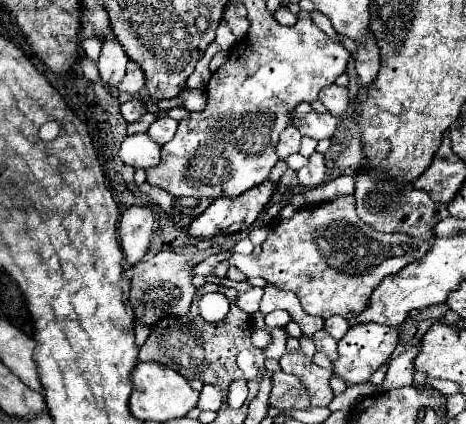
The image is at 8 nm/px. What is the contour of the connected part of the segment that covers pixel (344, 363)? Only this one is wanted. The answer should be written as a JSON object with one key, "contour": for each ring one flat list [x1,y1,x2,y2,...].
{"contour":[[373,321,351,325,345,337,339,341,339,359,335,361,335,373,339,373,349,385,367,383,371,373,391,357,397,343,399,343,399,327,387,327]]}

